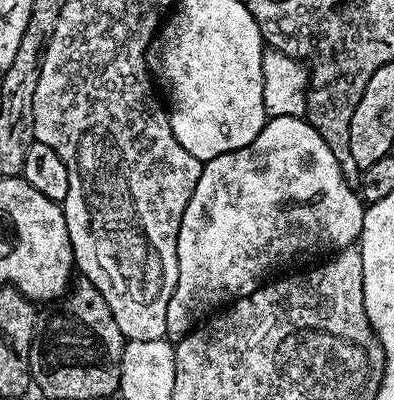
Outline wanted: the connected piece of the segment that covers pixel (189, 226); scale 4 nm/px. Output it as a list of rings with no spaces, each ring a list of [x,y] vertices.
[[[305,118],[267,119],[260,134],[256,134],[248,146],[202,164],[196,190],[184,210],[178,231],[178,281],[168,302],[165,339],[183,340],[199,322],[252,294],[267,283],[271,274],[279,271],[282,260],[298,260],[313,252],[330,254],[351,247],[362,235],[365,213],[361,195],[344,182],[344,174],[340,174],[340,166],[332,150],[328,150],[328,142],[320,138]]]

